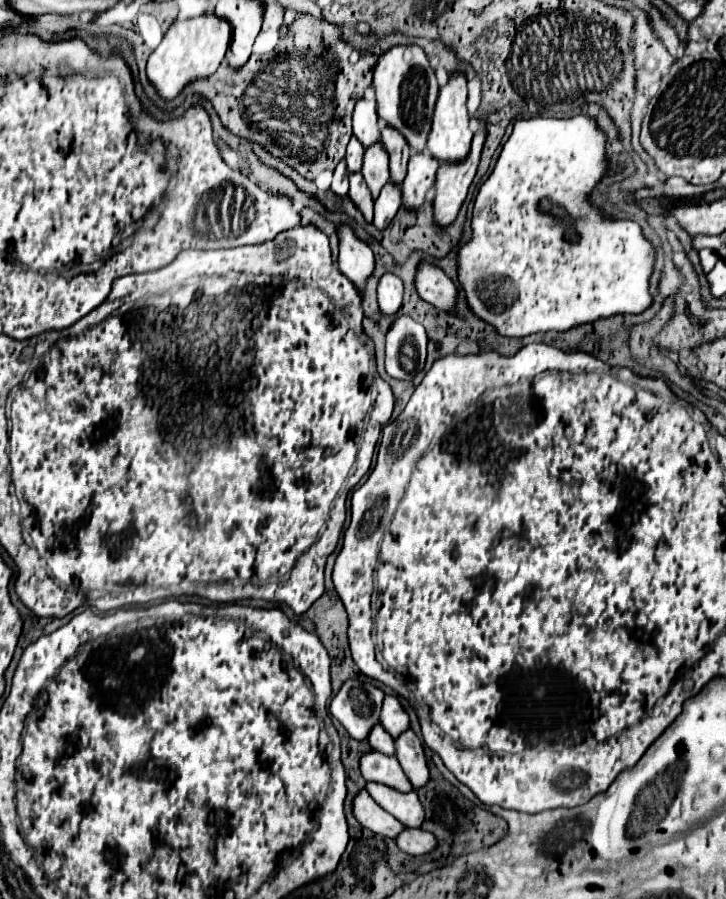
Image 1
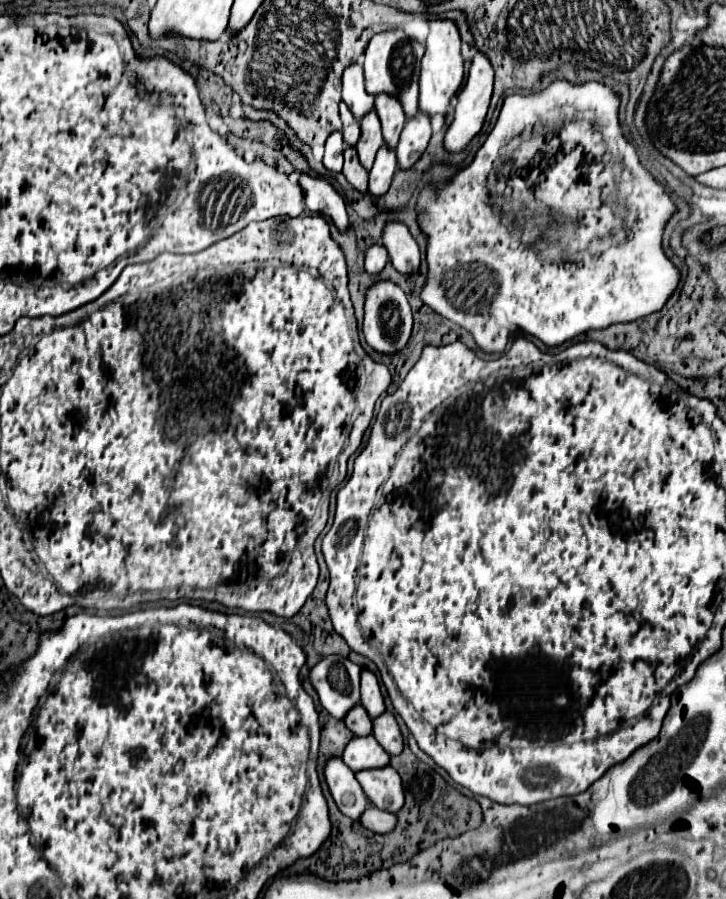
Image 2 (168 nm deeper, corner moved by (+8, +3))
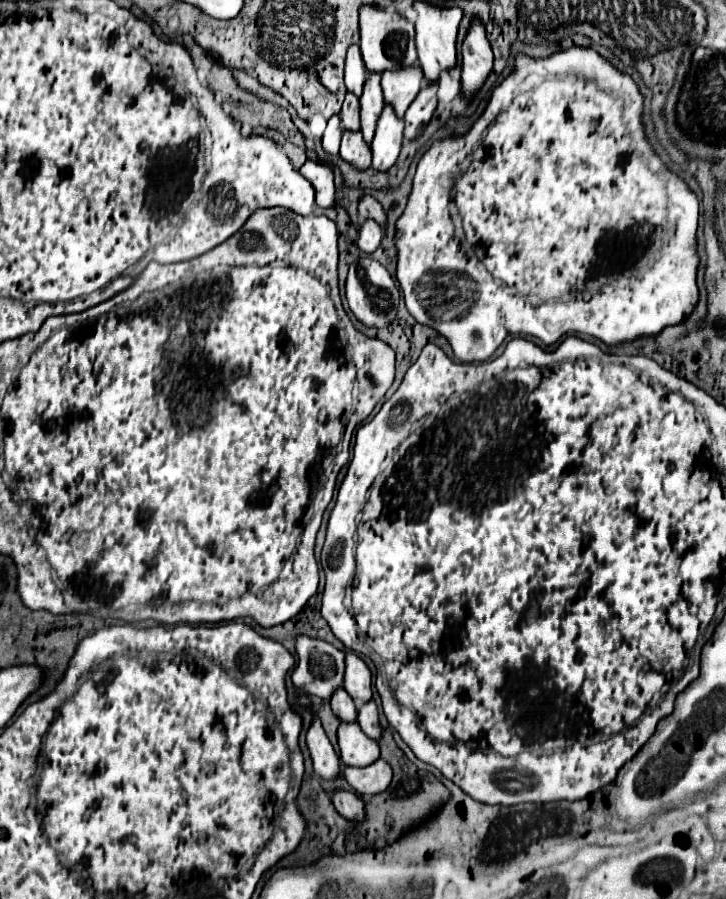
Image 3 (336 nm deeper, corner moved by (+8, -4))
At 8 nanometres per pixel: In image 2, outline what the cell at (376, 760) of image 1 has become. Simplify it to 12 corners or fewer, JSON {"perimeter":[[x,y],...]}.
{"perimeter":[[353,735],[341,759],[353,771],[389,765],[371,735]]}

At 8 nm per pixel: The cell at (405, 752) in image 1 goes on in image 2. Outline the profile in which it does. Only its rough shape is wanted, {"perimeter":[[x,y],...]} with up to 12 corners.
{"perimeter":[[391,711],[373,717],[373,737],[389,753],[403,747],[399,725]]}

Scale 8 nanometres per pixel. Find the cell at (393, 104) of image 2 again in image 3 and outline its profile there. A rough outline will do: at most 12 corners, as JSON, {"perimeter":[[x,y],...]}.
{"perimeter":[[419,66],[385,72],[385,102],[403,118],[421,90]]}

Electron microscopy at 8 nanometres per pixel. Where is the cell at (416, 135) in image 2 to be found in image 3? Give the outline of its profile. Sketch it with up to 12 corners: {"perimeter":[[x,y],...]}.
{"perimeter":[[437,84],[421,88],[405,112],[405,140],[415,140],[437,108]]}

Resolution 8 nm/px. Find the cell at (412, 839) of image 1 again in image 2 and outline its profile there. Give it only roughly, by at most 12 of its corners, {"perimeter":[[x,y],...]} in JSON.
{"perimeter":[[367,805],[359,823],[375,833],[387,833],[397,823],[393,813]]}

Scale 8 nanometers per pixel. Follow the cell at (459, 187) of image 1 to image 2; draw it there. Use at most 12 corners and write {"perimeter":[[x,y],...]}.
{"perimeter":[[475,53],[445,135],[461,151],[481,131],[493,91],[489,57]]}

